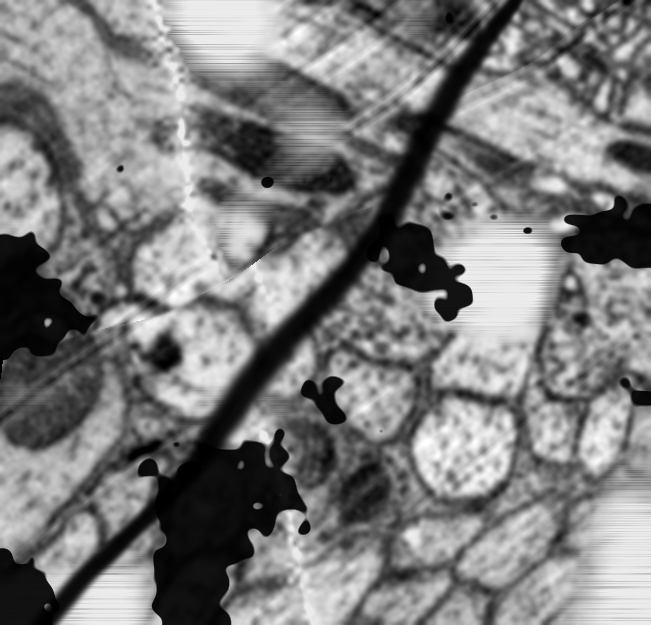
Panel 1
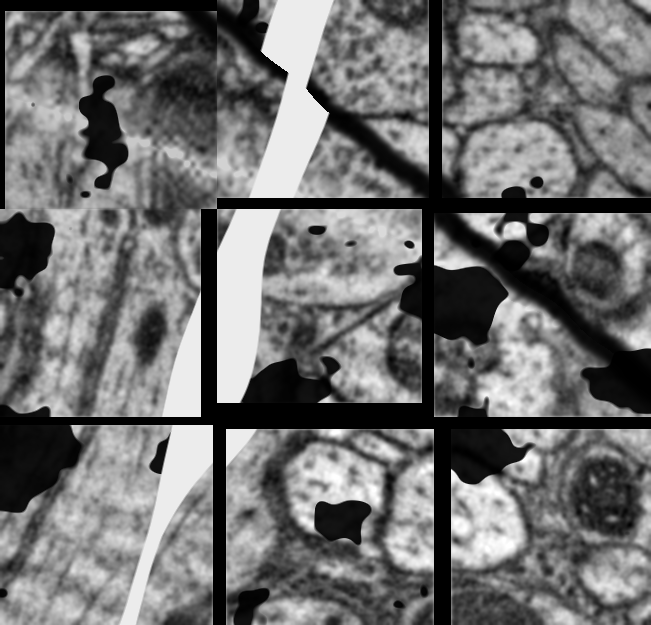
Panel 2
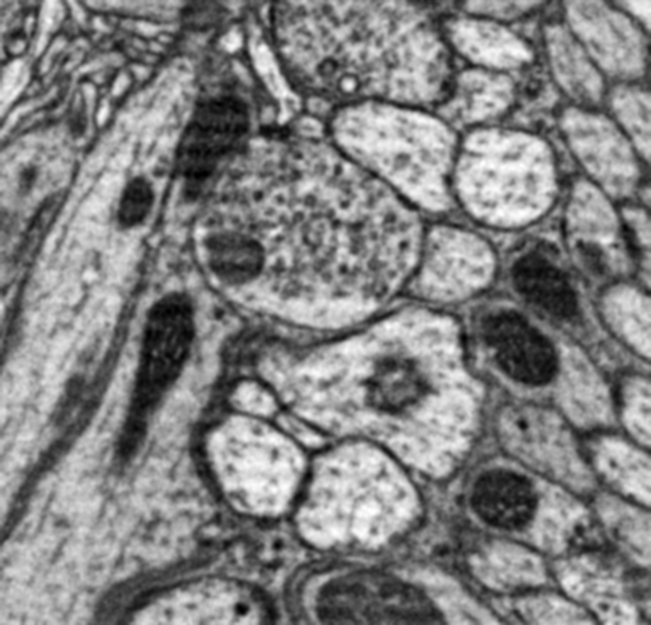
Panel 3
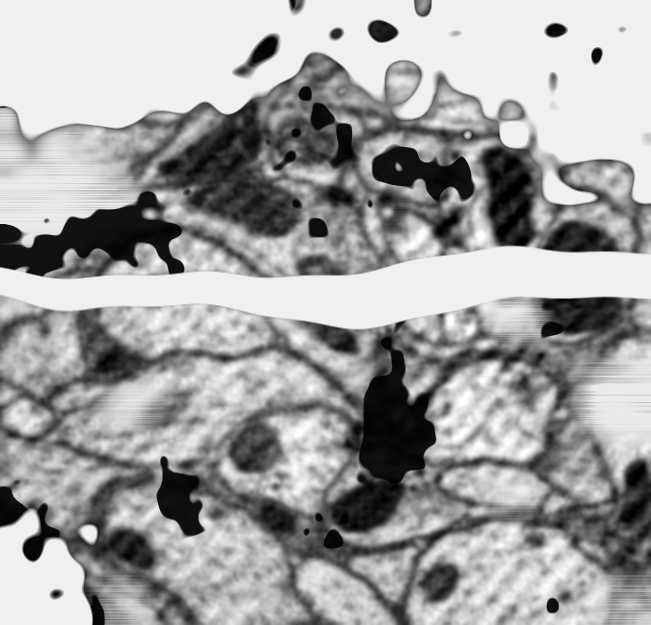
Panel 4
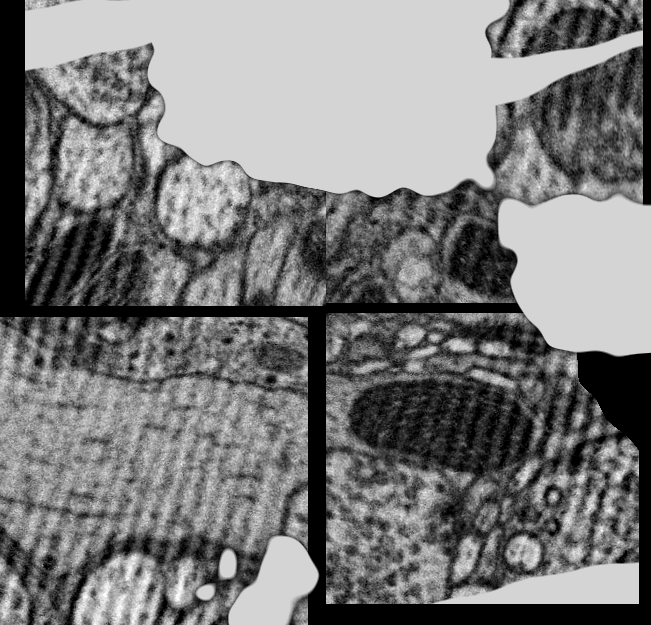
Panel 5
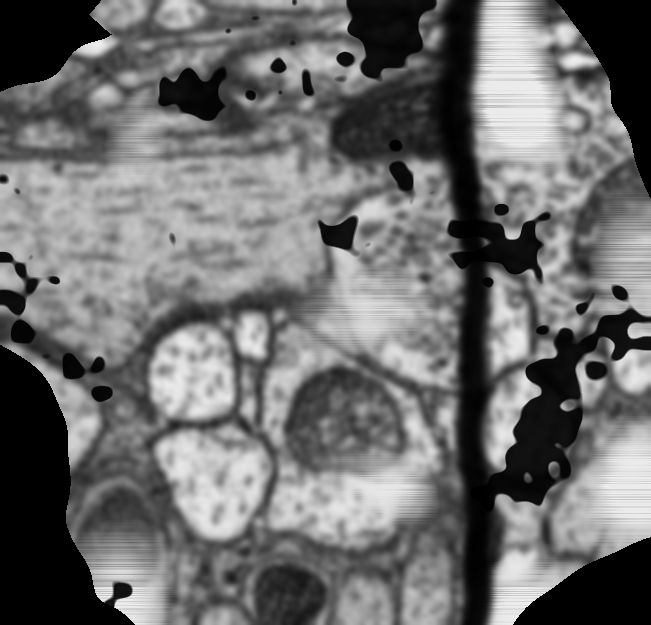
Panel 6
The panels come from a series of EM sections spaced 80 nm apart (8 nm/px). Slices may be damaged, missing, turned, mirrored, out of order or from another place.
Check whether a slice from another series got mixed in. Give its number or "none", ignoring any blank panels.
4

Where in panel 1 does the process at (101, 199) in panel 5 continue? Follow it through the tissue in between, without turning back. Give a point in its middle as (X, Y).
(371, 396)

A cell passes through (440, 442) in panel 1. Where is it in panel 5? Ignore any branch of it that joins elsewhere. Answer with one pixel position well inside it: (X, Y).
(202, 194)

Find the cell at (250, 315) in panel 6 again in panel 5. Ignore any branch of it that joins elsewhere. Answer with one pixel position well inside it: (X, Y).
(183, 579)

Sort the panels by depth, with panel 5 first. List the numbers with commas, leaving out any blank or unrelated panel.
5, 6, 2, 3, 1

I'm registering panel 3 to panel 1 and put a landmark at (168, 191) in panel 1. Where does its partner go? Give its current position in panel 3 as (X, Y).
(172, 475)

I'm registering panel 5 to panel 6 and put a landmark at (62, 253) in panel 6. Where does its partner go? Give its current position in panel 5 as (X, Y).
(54, 455)

